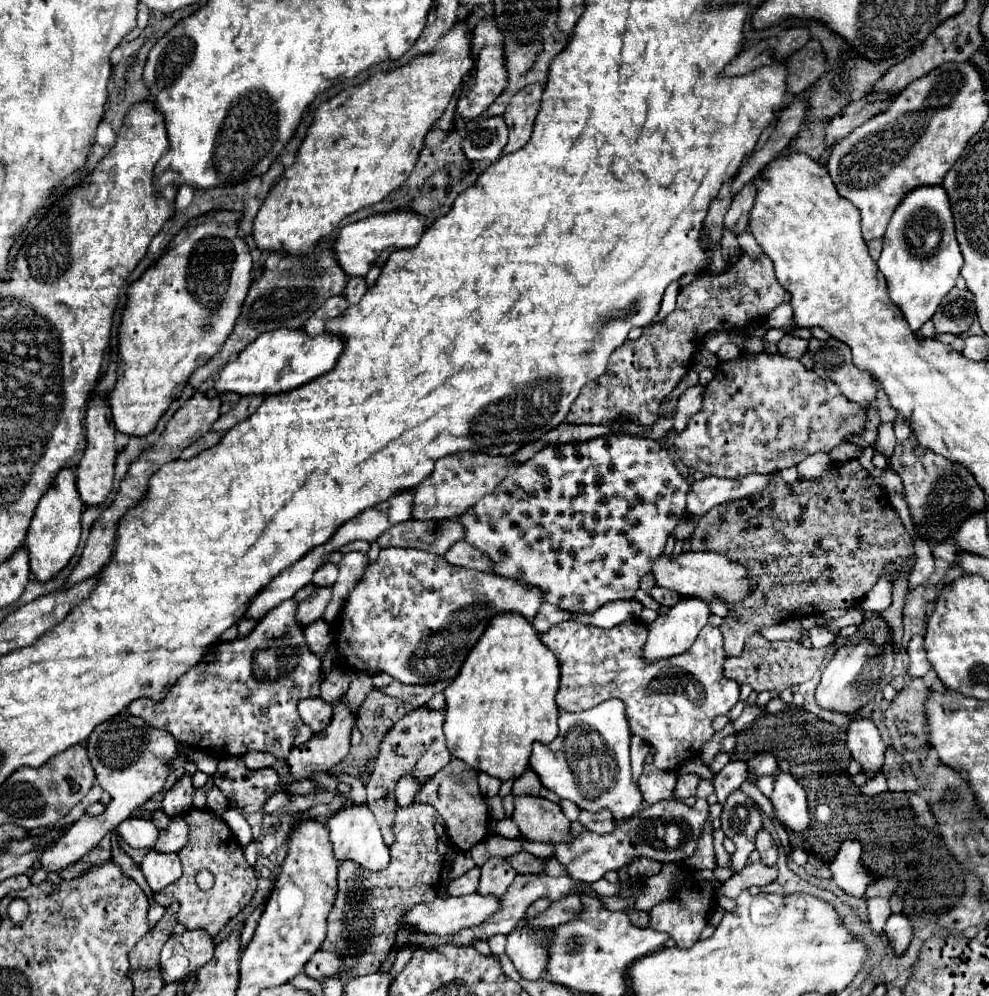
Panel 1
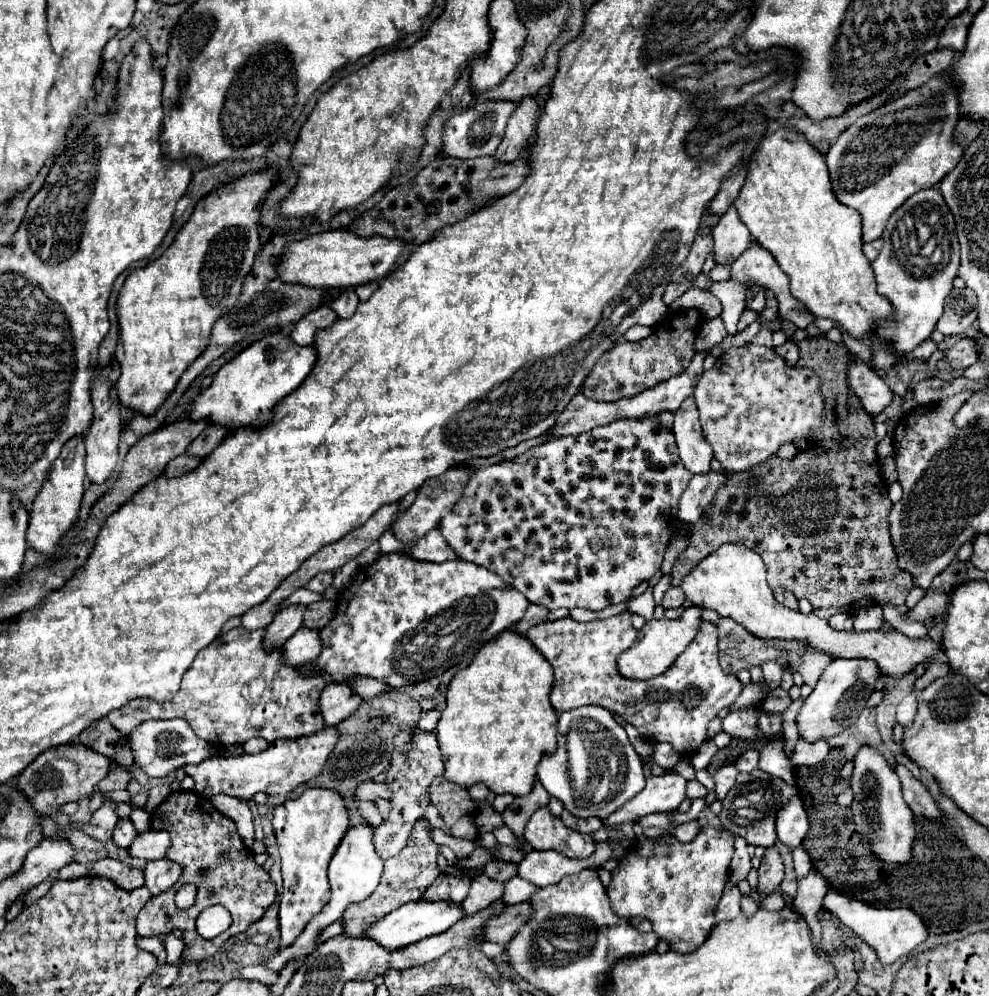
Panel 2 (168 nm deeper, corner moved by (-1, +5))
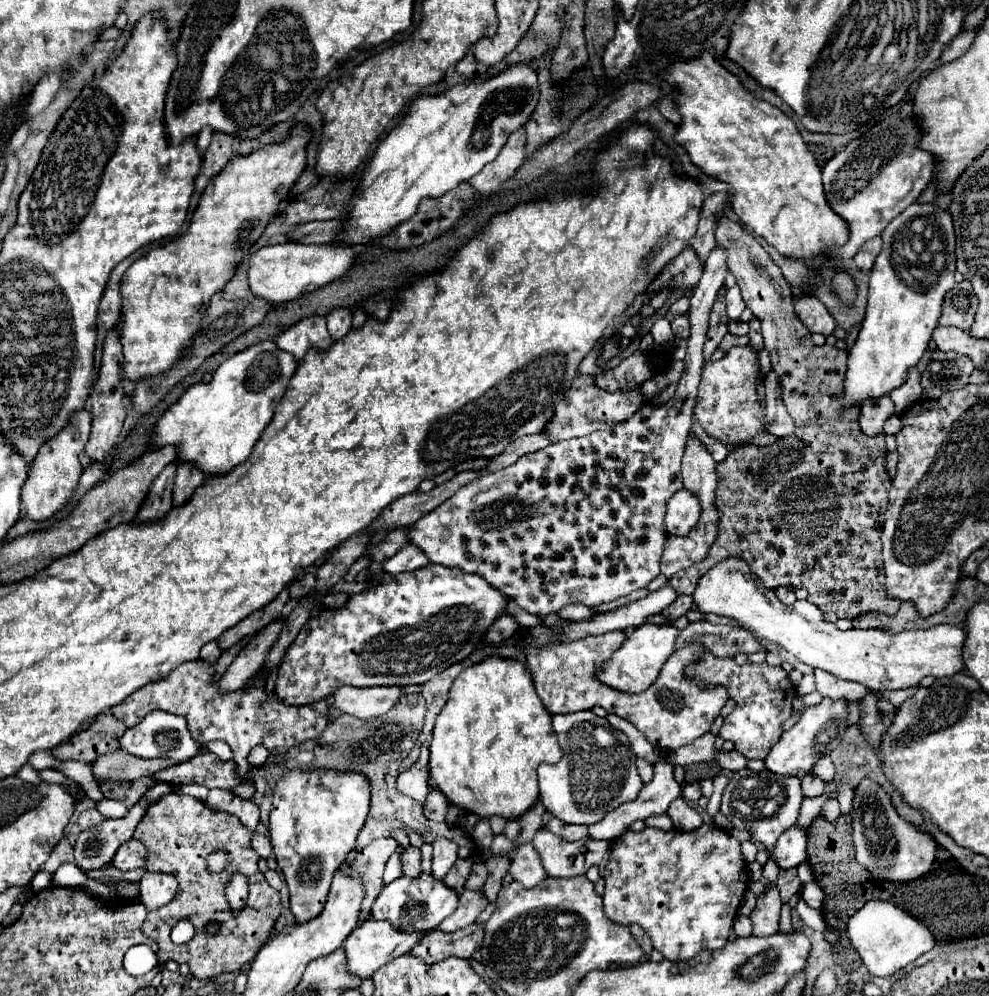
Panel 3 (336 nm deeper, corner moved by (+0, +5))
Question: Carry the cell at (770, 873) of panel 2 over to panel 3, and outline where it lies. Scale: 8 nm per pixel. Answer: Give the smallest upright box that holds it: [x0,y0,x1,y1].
[751,886,781,936]

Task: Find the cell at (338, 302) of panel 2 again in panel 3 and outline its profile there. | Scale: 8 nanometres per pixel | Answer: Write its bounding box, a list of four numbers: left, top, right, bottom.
[327,308,353,342]

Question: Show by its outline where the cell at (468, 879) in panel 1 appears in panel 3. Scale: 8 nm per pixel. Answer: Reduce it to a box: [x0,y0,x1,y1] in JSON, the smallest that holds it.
[371,874,459,934]

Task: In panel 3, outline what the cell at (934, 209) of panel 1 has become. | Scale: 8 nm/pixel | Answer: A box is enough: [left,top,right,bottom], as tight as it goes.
[839,204,955,408]

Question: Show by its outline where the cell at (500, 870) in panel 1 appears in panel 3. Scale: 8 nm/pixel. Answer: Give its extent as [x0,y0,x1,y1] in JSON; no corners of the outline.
[439,890,487,932]

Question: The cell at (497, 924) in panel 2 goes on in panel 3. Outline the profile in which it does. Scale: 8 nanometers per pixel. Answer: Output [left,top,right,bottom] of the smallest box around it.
[409,924,483,964]

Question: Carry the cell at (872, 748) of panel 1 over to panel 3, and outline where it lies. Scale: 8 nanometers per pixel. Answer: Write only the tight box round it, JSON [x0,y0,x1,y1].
[853,780,937,882]

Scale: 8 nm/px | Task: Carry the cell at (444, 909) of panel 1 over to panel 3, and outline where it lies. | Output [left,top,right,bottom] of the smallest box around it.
[343,920,423,978]

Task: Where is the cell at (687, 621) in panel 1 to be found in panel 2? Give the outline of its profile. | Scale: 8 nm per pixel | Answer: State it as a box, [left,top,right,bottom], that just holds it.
[618,606,702,680]

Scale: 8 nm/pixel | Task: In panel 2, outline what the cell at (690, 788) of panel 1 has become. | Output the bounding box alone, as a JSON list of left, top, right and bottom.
[604,774,686,824]

